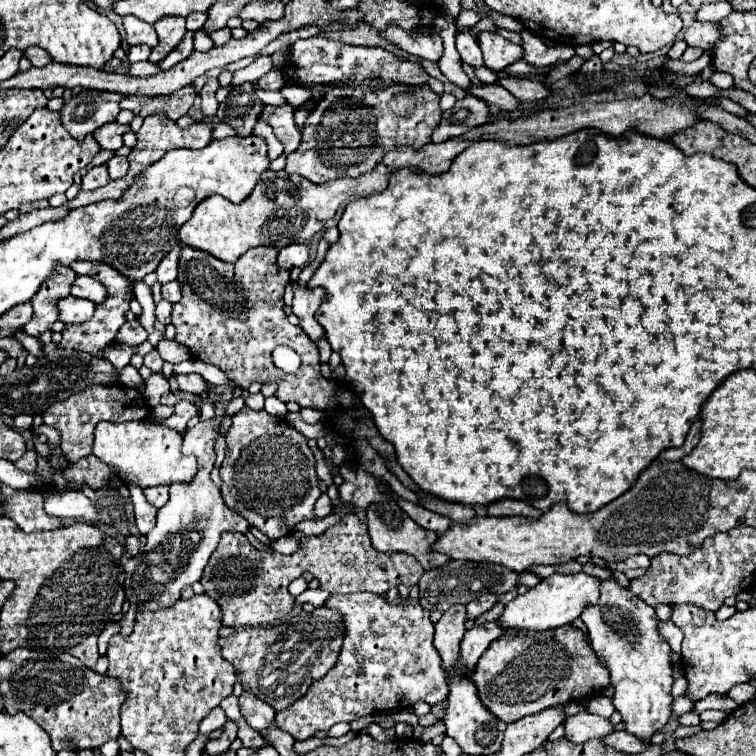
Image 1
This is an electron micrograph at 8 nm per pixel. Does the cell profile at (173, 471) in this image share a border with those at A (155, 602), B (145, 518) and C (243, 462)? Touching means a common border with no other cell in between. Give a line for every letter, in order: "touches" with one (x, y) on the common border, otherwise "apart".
A: touches (195, 461)
B: touches (136, 485)
C: apart

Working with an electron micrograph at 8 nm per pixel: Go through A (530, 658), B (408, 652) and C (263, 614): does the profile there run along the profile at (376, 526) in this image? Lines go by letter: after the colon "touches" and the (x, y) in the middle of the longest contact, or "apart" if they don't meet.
A: apart
B: apart
C: touches (391, 552)

